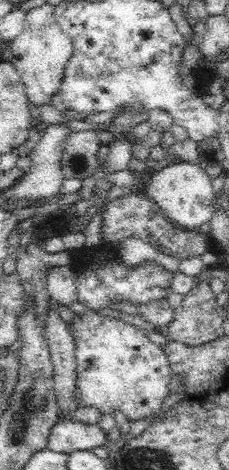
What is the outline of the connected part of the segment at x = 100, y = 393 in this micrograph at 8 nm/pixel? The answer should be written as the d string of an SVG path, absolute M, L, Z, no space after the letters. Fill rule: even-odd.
M99 313L77 314L70 323L70 329L74 337L77 361L74 399L79 408L91 405L105 415L120 411L131 423L159 410L163 399L170 395L169 385L172 380L171 365L162 347L149 340L137 326Z

